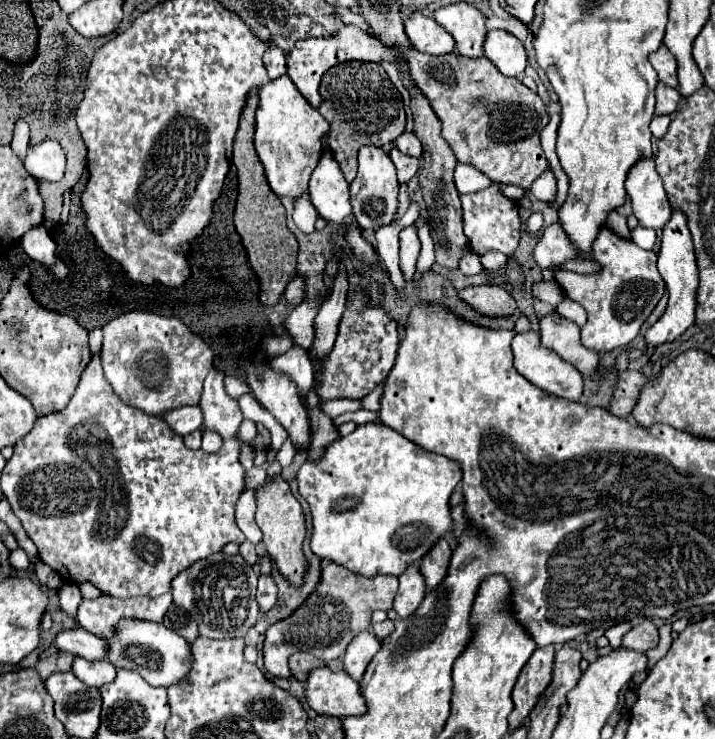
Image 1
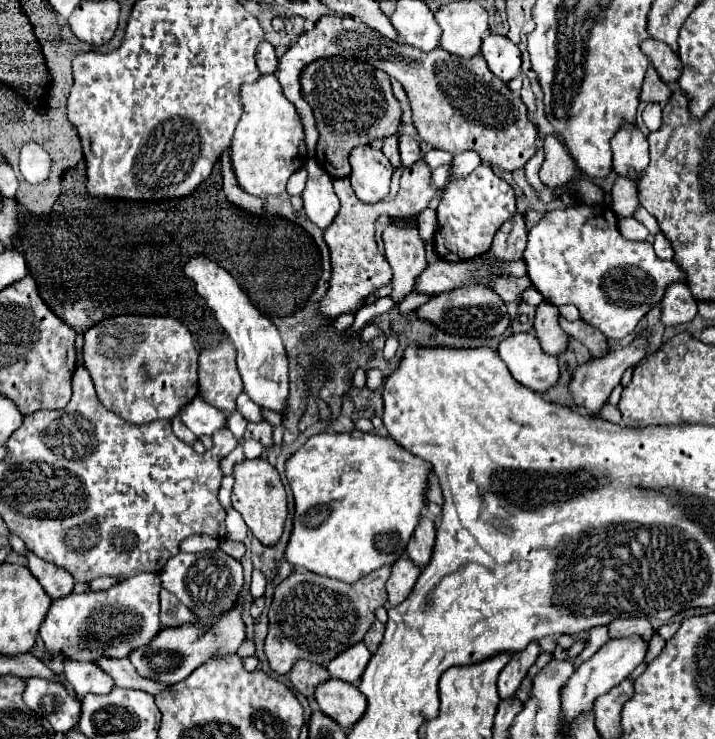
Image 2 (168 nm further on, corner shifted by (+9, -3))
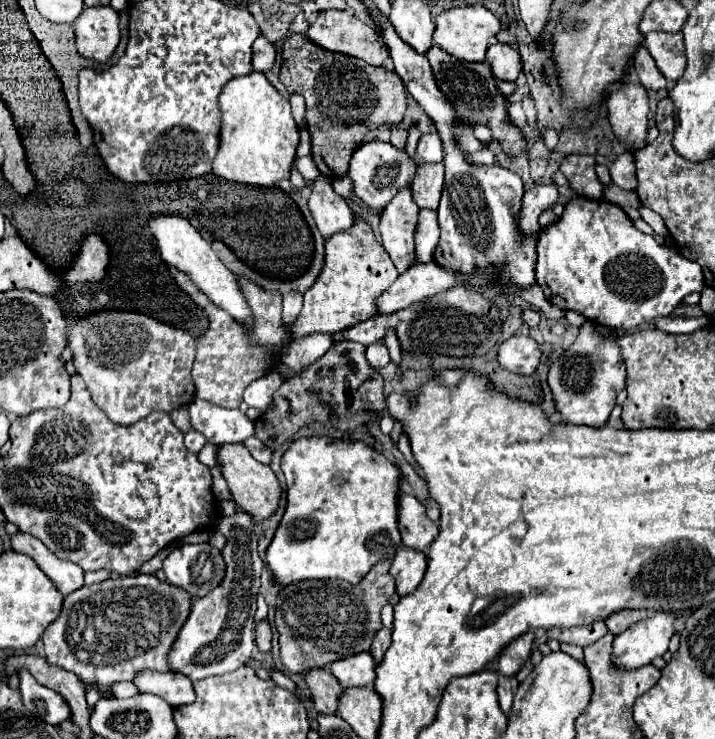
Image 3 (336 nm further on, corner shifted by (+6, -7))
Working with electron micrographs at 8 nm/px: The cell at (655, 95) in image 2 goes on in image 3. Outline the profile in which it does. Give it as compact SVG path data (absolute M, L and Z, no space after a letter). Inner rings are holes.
M639 48L635 54L635 72L639 76L639 82L643 84L643 88L659 92L667 88L667 80L665 76L659 72L655 60L651 58L651 54L647 52L647 48Z

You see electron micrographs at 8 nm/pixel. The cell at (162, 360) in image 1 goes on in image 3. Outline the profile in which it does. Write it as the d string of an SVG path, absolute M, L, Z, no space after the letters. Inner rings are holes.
M99 312L83 320L71 322L69 346L73 348L73 362L77 372L83 376L93 402L117 424L131 426L145 418L147 414L161 410L173 412L175 408L189 406L195 398L195 388L191 380L191 368L195 362L195 338L181 328L167 326L155 318L135 314L135 312Z

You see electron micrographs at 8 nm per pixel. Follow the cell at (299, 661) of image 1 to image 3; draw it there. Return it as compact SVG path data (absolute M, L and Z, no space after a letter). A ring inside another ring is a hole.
M311 670L305 672L307 688L311 690L311 700L319 714L337 714L337 698L343 692L343 686L335 680L329 670Z

